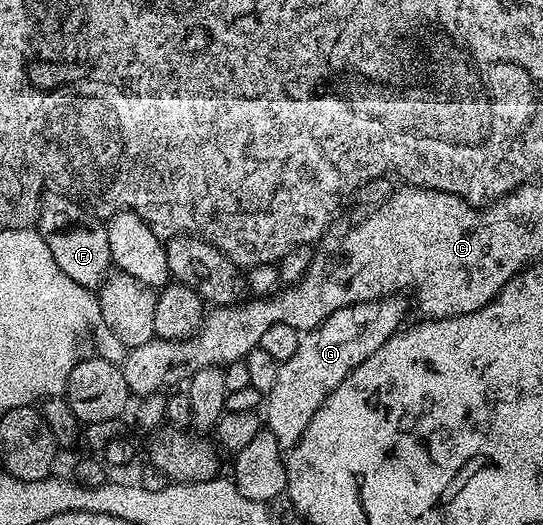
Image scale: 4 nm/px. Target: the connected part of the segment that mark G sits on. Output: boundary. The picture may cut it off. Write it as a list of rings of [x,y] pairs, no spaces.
[[[403,294],[386,295],[382,299],[355,303],[338,309],[327,315],[312,331],[301,334],[300,344],[294,357],[290,357],[285,363],[275,368],[276,376],[272,379],[272,388],[266,391],[266,402],[262,407],[262,419],[266,424],[266,429],[274,433],[274,441],[278,441],[280,448],[293,447],[302,437],[302,433],[306,433],[306,425],[310,425],[314,413],[318,413],[322,401],[326,401],[326,397],[330,397],[330,393],[334,393],[334,389],[338,389],[338,385],[342,385],[342,381],[354,369],[358,369],[358,365],[362,365],[366,357],[378,353],[378,349],[382,349],[382,345],[386,345],[386,341],[390,341],[390,337],[401,330],[408,307],[410,311],[409,300]]]

